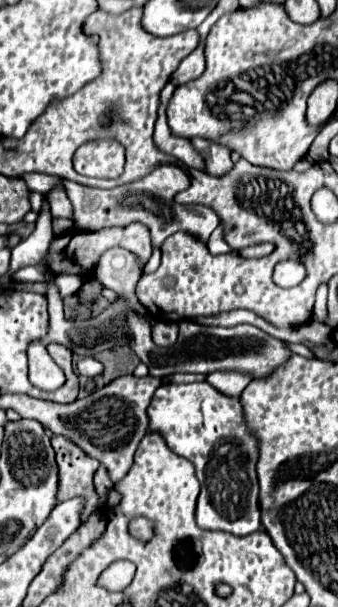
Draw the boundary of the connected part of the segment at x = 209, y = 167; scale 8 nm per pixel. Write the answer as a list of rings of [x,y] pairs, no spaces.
[[[194,137],[190,141],[198,149],[198,153],[204,157],[206,173],[210,173],[210,175],[224,175],[234,165],[232,159],[230,159],[230,153],[232,153],[230,147],[214,143],[214,141],[208,141],[208,139],[202,139],[202,137]]]

